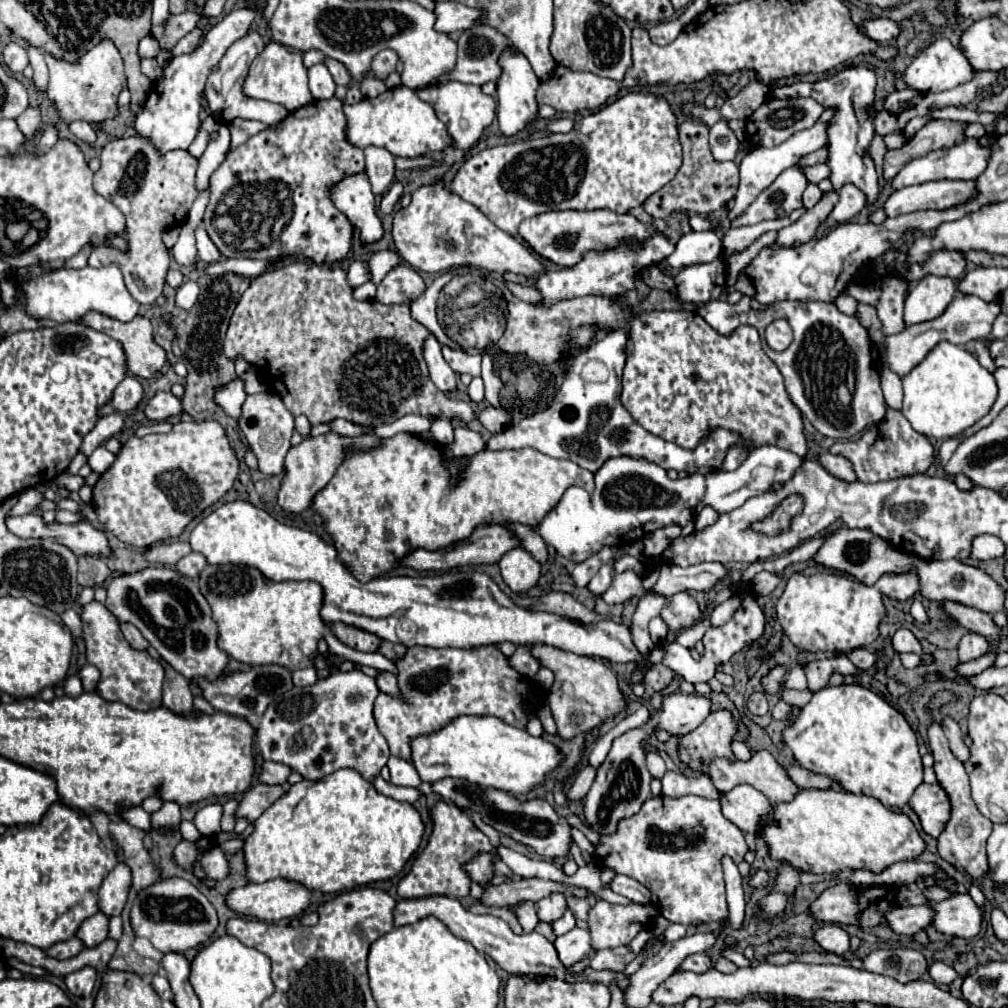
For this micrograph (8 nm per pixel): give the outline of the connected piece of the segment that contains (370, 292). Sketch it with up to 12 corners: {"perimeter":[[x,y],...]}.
{"perimeter":[[365,282],[353,288],[355,300],[373,300],[375,284]]}

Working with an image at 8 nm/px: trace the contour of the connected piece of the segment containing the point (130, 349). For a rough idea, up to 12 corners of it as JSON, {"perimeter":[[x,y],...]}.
{"perimeter":[[99,312],[81,318],[123,344],[133,376],[153,378],[167,362],[149,318],[119,322]]}

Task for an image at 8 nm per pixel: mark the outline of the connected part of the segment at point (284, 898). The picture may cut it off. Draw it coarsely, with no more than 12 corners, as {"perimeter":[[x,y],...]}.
{"perimeter":[[277,878],[225,896],[239,916],[263,922],[299,916],[311,892]]}

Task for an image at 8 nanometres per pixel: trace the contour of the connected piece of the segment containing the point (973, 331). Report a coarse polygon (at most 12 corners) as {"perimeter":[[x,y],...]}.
{"perimeter":[[957,294],[939,318],[881,334],[875,306],[857,320],[899,376],[941,340],[967,344],[989,336],[999,302]]}

